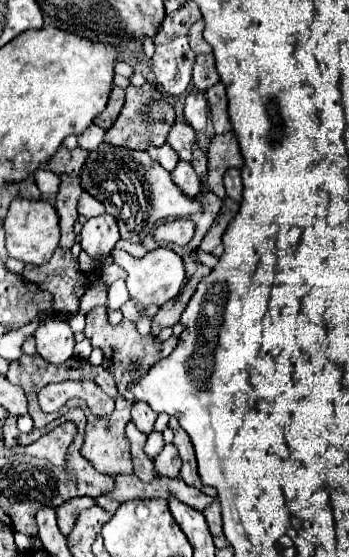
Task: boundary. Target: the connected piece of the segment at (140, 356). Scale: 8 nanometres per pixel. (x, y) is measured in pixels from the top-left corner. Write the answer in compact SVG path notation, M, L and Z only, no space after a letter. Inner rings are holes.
M98 306L98 308L94 308L94 310L90 310L86 314L84 334L92 342L92 346L104 350L104 362L102 362L102 366L114 376L116 386L118 386L118 392L126 400L130 400L130 402L134 402L134 398L132 398L132 394L128 394L128 384L132 380L142 378L152 364L156 364L158 360L170 356L172 350L176 348L176 342L178 342L176 336L170 336L166 342L156 342L152 336L146 336L144 338L144 336L138 334L135 324L128 320L122 320L118 326L110 326L110 322L106 320L104 306Z

